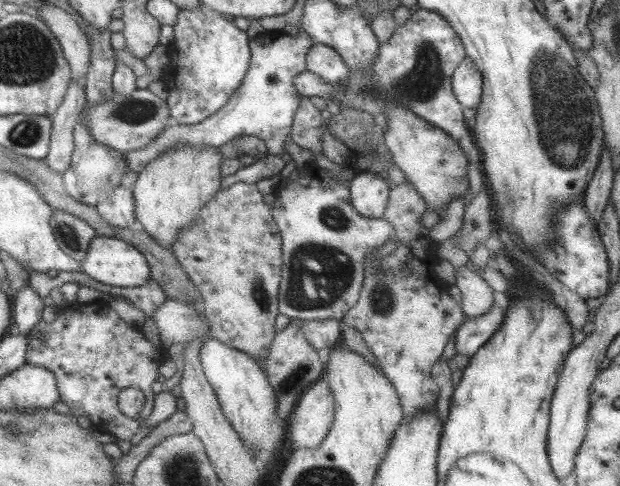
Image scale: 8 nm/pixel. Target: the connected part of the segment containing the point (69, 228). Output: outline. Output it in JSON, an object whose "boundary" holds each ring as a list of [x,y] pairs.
{"boundary":[[[56,209],[52,225],[61,248],[82,262],[88,258],[93,241],[100,235],[88,220],[61,209]]]}

